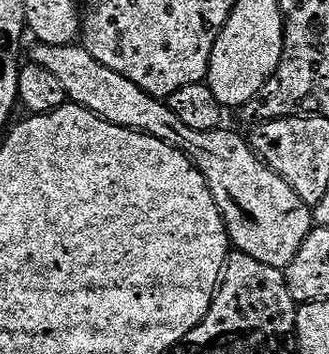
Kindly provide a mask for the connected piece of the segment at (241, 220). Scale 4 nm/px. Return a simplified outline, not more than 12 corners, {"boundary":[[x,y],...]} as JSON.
{"boundary":[[78,43],[30,59],[70,103],[190,156],[238,251],[286,270],[312,209],[244,137],[189,130]]}

